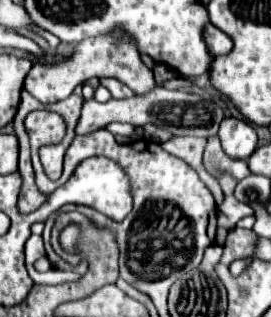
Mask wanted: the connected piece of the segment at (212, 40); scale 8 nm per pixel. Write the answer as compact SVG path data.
M213 24L205 26L205 42L209 46L209 52L219 56L219 54L227 54L233 46L233 42L229 40L227 34L223 34L219 28L215 28Z

